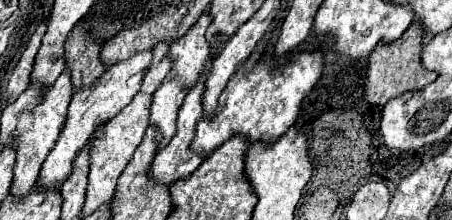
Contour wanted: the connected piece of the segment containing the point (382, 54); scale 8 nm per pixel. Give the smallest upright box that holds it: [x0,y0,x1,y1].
[366,22,436,108]

